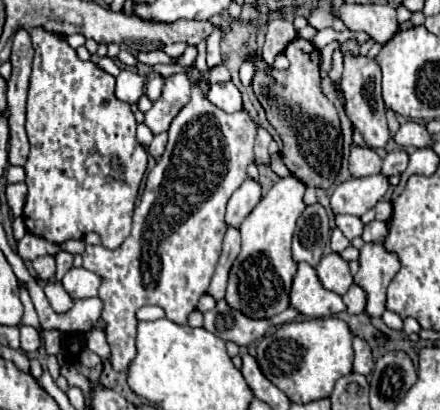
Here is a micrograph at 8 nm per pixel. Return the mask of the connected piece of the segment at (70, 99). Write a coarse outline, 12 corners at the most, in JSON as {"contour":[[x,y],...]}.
{"contour":[[33,28],[23,208],[119,248],[147,168],[115,78]]}

